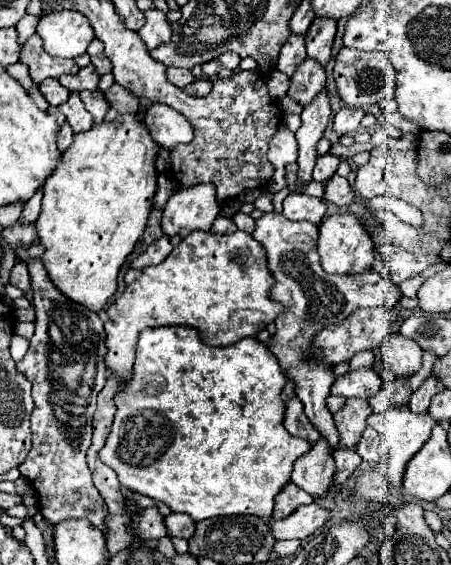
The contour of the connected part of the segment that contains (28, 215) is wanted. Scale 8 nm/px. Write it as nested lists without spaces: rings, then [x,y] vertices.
[[[42,189],[36,191],[36,195],[26,203],[22,215],[20,215],[20,221],[24,223],[32,223],[38,219],[38,213],[40,213],[40,201],[42,201]]]

